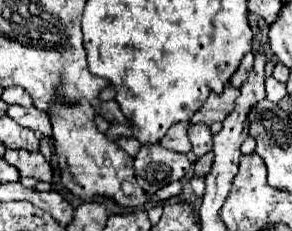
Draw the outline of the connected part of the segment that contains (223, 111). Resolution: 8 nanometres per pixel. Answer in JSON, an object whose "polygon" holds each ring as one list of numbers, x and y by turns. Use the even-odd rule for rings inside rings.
{"polygon":[[226,83,224,91,220,95,210,93,210,97,206,99,206,103,194,113,194,117,190,119,190,123,212,125,216,121,224,121,232,113,238,95,240,95,240,91,236,87,232,87,232,91,230,91,230,83]]}

